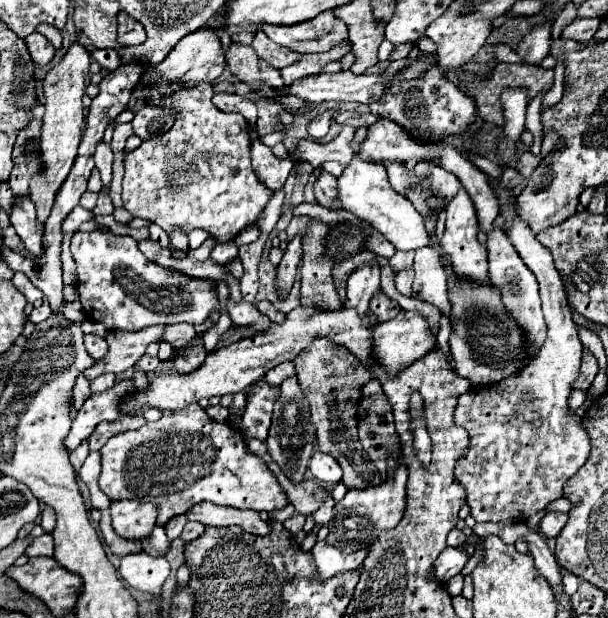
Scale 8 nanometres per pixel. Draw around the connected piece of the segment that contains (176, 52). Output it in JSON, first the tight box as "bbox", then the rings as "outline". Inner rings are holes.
{"bbox":[144,27,226,93],"outline":[[[202,27],[196,33],[190,33],[172,49],[172,53],[166,57],[164,63],[160,63],[160,69],[152,69],[146,77],[144,83],[154,83],[160,85],[160,93],[168,93],[168,89],[176,89],[176,85],[194,85],[200,81],[214,81],[226,67],[226,57],[224,57],[224,47],[216,35],[216,29],[212,27]]]}

